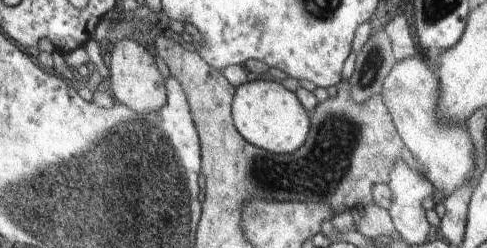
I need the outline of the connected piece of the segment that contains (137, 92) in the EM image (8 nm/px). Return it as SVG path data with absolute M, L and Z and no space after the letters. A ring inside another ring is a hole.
M129 37L119 40L110 62L112 88L121 104L128 105L141 115L159 113L168 104L168 85L153 53L139 41Z

